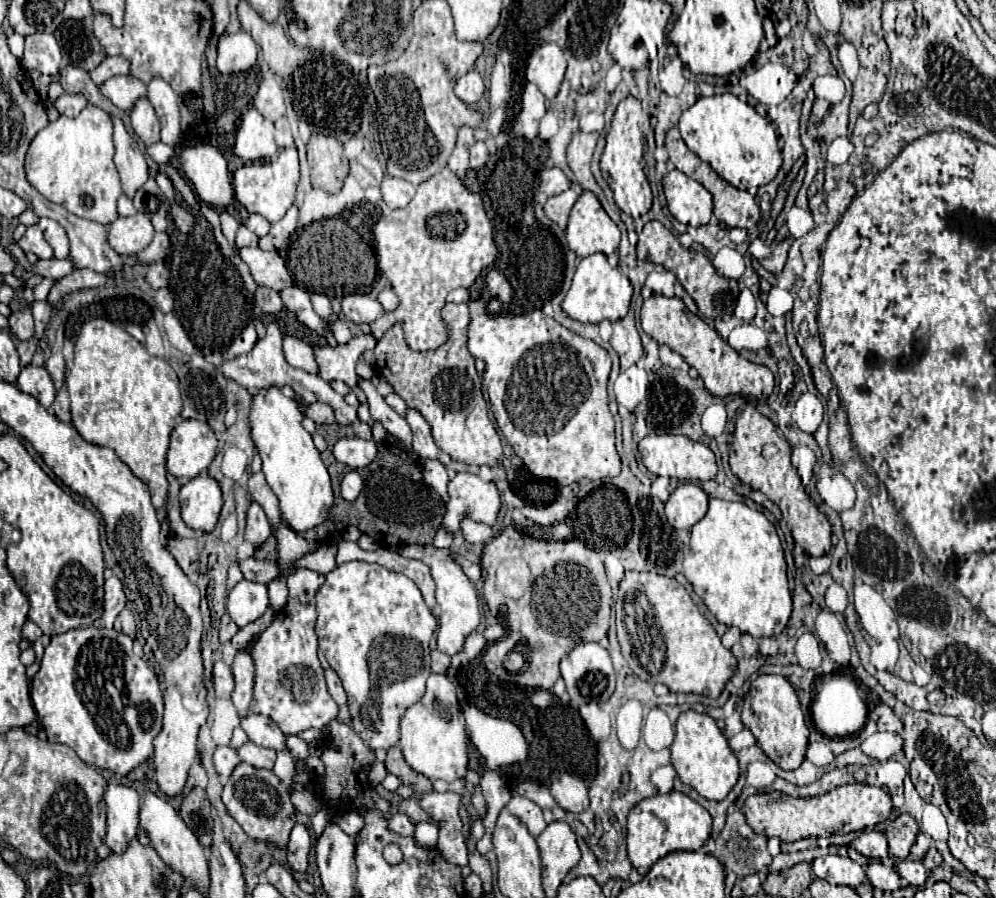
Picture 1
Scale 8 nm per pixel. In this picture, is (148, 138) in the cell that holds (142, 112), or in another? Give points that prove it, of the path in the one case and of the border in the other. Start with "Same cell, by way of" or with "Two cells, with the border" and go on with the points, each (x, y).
Same cell, by way of (143, 125)

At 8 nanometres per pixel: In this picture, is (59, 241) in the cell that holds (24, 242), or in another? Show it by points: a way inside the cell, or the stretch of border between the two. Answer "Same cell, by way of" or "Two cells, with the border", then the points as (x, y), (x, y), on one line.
Two cells, with the border (37, 225), (43, 232), (46, 242), (52, 247), (54, 257)

